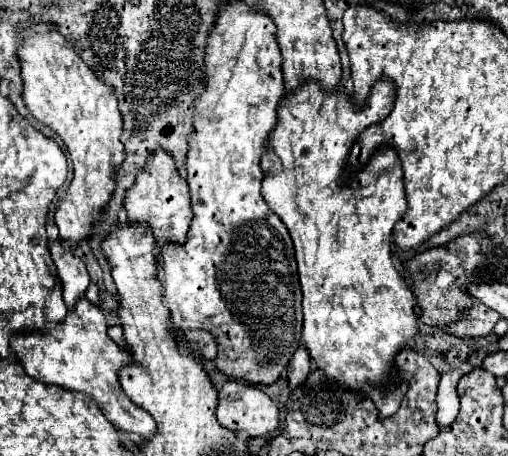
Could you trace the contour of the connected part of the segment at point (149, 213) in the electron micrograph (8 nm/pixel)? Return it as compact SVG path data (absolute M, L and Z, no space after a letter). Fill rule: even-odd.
M155 150L149 156L147 166L137 176L133 188L125 192L123 206L127 210L131 224L143 224L143 222L149 224L149 228L157 240L155 242L155 254L159 254L161 248L167 246L169 242L177 242L177 244L185 242L189 222L191 222L189 186L183 182L183 178L175 170L171 154L167 154L165 150Z

